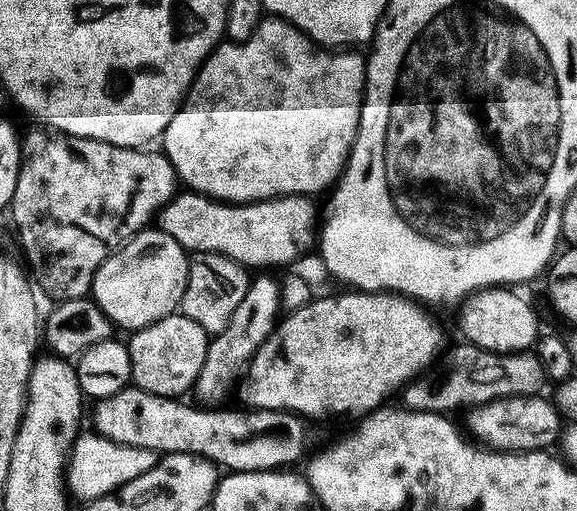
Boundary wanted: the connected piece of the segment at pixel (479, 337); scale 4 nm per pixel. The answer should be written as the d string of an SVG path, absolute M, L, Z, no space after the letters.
M492 286L486 290L476 290L462 301L459 328L466 343L476 344L490 352L525 352L539 339L539 320L531 310L530 302L510 290L507 286Z

